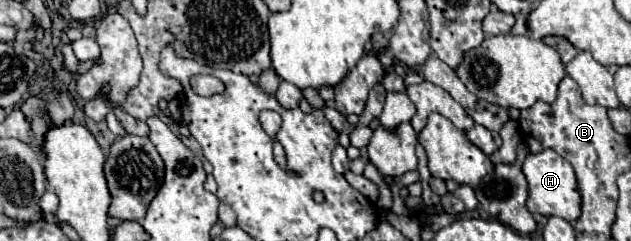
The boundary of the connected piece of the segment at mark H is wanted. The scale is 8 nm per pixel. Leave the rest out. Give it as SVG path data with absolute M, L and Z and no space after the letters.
M544 149L542 153L528 155L524 165L522 165L522 171L528 179L528 189L530 189L526 207L532 213L540 213L540 215L546 215L546 217L556 215L556 217L562 217L570 223L580 217L582 199L580 199L580 193L578 193L578 187L576 187L576 175L574 175L572 165L564 157L560 157L552 149Z

